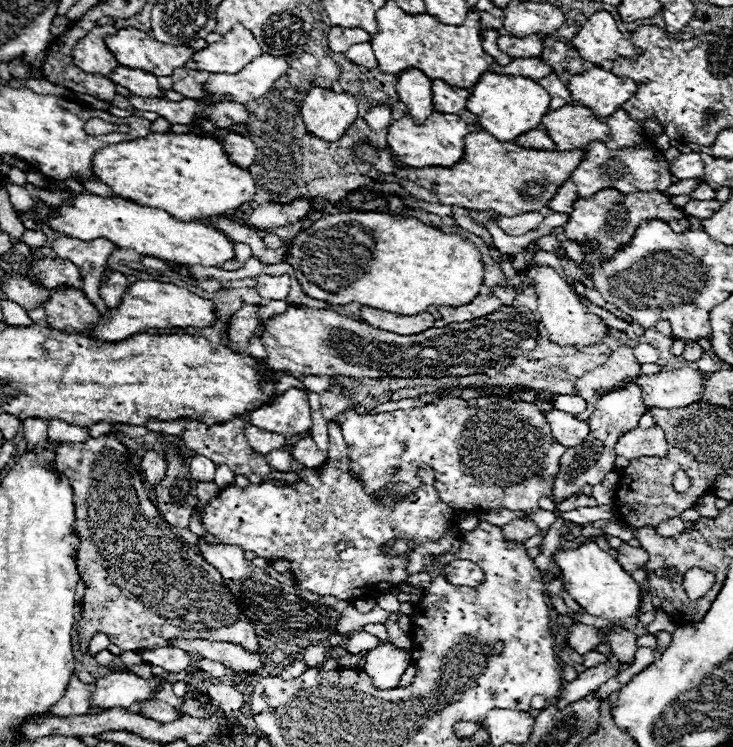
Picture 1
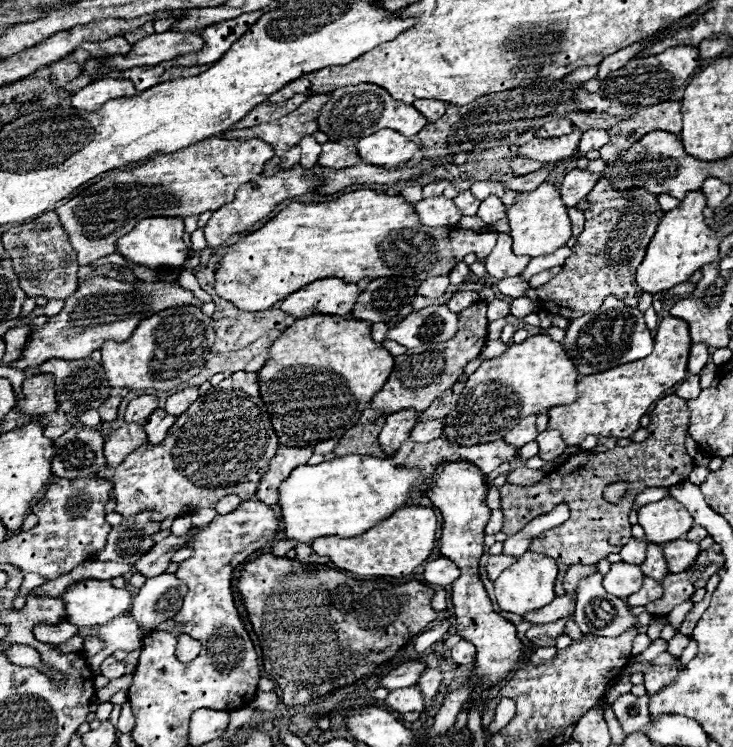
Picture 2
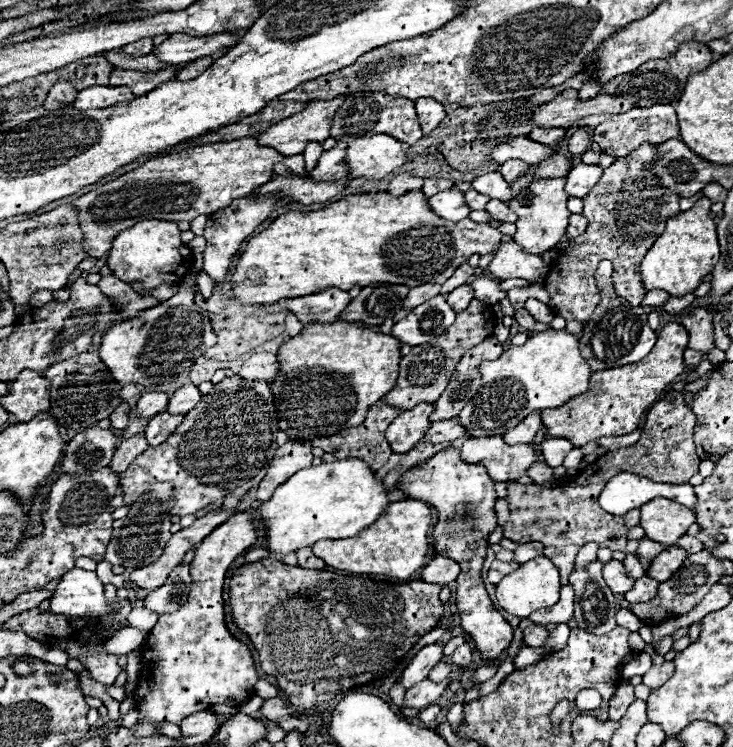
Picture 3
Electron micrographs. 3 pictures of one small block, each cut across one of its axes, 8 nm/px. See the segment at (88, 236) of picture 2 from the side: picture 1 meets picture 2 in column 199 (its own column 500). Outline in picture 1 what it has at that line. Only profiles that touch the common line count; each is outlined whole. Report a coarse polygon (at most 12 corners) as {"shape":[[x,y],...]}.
{"shape":[[464,138],[450,168],[398,168],[390,150],[356,156],[436,194],[500,216],[540,212],[584,150],[546,152]]}

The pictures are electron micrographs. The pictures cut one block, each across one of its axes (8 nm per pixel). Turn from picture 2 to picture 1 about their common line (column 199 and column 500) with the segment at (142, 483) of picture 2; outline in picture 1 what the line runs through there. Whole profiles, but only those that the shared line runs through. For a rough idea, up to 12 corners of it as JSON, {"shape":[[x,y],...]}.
{"shape":[[536,404],[348,410],[350,472],[452,510],[536,512],[566,452]]}

